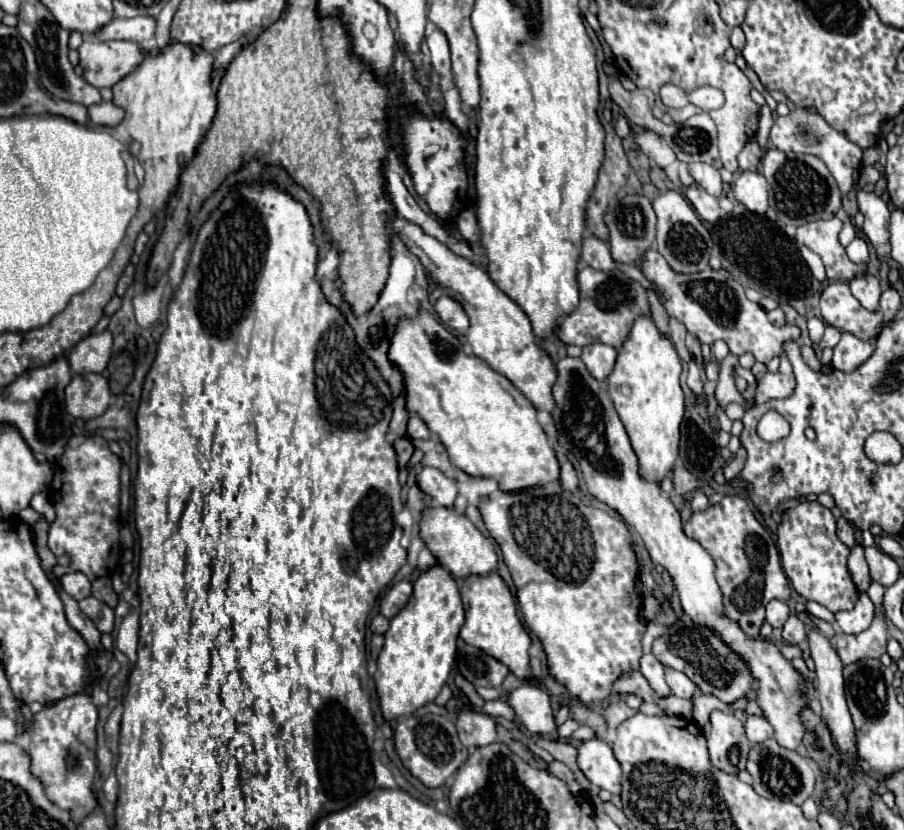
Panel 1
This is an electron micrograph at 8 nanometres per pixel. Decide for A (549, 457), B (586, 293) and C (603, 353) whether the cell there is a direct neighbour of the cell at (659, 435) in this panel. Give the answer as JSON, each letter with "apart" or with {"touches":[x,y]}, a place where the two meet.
{"A":"apart","B":{"touches":[631,327]},"C":{"touches":[613,366]}}

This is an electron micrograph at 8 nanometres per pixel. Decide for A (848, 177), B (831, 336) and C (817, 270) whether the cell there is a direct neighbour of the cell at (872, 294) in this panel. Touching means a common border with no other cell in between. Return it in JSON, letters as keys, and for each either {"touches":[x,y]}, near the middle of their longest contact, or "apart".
{"A":"apart","B":"apart","C":"apart"}

